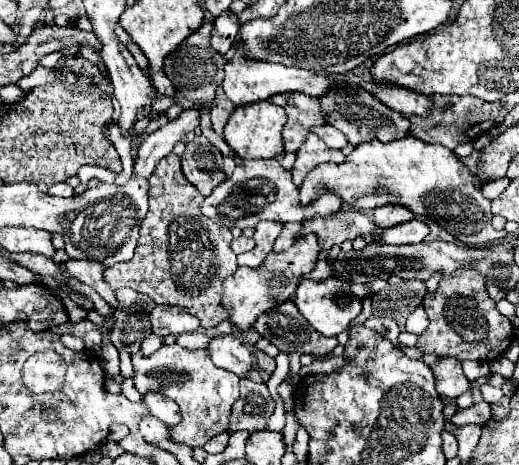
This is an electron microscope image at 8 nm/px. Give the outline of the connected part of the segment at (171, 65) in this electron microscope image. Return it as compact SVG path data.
M211 20L203 22L201 28L197 28L197 32L193 32L185 42L181 42L181 48L173 50L167 58L165 58L165 64L163 64L163 72L165 76L173 82L175 86L175 92L181 94L185 100L189 100L191 104L201 104L201 132L205 138L209 138L209 142L213 142L223 154L229 154L229 146L225 144L225 140L221 136L217 136L211 128L211 120L209 120L209 114L205 114L205 104L209 104L209 100L215 98L215 90L223 84L223 78L225 78L225 64L229 62L225 56L221 56L219 52L213 52L211 48Z

